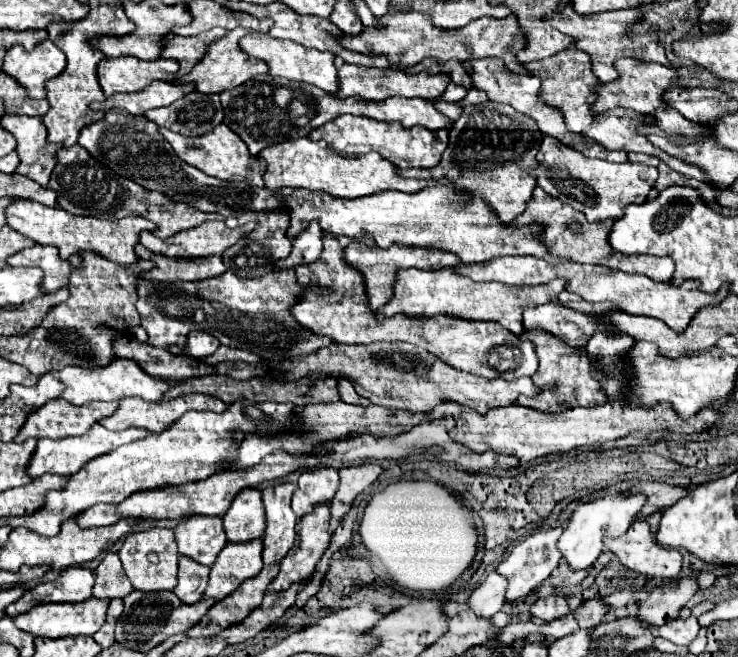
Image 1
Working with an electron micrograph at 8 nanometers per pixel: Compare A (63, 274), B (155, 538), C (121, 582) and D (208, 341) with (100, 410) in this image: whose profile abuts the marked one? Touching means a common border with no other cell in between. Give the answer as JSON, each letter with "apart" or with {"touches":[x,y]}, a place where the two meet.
{"A":"apart","B":"apart","C":"apart","D":"apart"}

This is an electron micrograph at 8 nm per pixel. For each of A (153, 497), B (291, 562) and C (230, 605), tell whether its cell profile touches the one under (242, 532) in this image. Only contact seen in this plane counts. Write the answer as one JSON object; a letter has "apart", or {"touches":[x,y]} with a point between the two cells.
{"A":{"touches":[234,497]},"B":"apart","C":"apart"}

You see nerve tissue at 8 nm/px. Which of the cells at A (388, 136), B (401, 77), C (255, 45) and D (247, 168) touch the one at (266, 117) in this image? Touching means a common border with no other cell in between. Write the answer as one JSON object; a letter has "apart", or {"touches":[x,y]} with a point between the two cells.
{"A":{"touches":[380,120]},"B":{"touches":[358,96]},"C":{"touches":[303,81]},"D":{"touches":[241,139]}}

